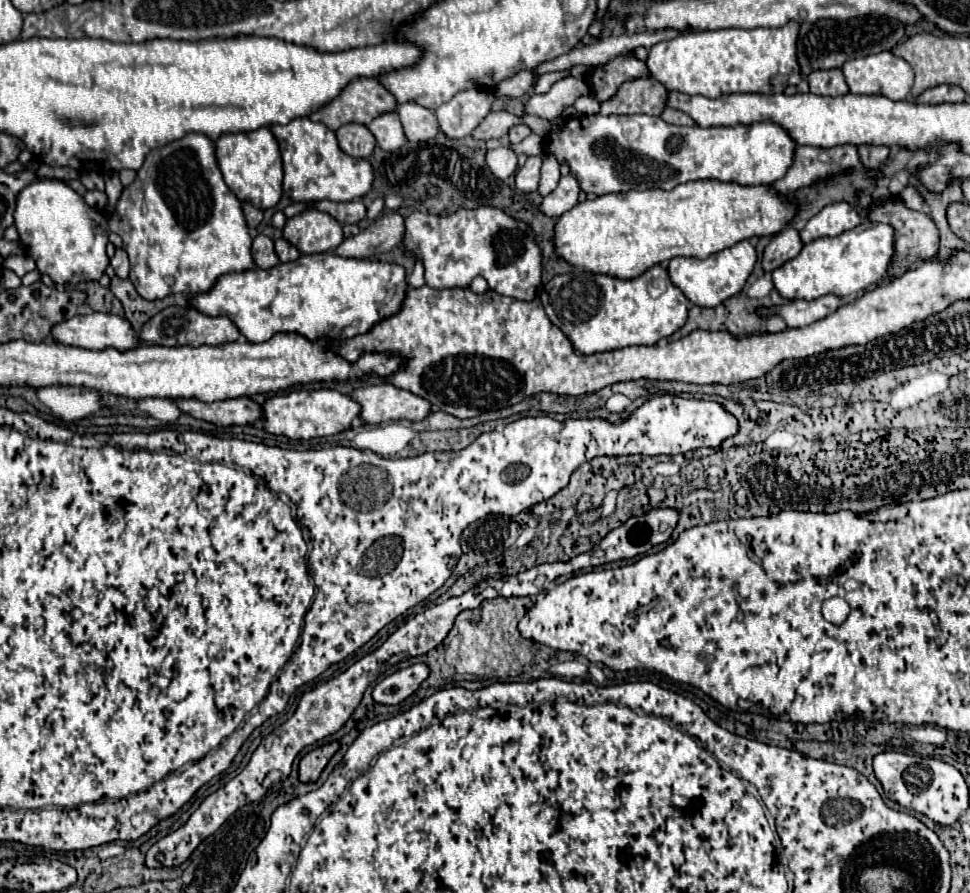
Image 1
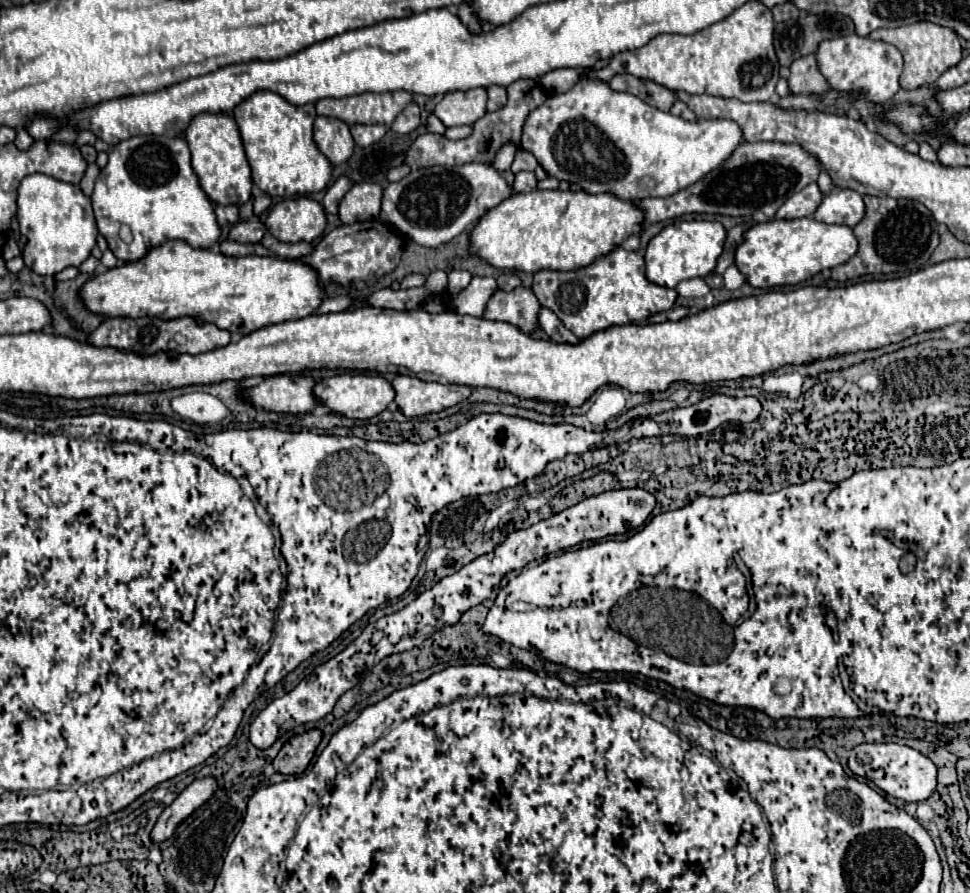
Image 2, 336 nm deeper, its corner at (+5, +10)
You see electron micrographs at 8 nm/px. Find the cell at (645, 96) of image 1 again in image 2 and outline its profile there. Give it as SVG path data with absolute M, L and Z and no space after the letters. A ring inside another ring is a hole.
M615 75L609 85L615 89L615 91L625 91L625 93L631 93L639 99L643 99L645 103L661 109L661 111L669 111L671 105L675 103L675 95L671 89L663 87L663 85L657 85L649 79L637 79L633 75Z

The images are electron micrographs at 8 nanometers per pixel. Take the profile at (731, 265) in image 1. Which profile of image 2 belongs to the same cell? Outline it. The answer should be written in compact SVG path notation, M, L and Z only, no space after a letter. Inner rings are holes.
M675 221L673 225L663 227L645 249L647 279L663 287L675 287L679 281L705 277L715 269L717 257L723 251L725 229L719 221Z

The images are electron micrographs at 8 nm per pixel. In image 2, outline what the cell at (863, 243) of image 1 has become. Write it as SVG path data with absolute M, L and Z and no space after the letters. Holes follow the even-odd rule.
M813 217L803 219L771 219L757 223L743 233L743 241L735 247L735 267L753 287L799 285L823 269L833 269L849 261L857 253L857 239L847 225L827 225Z

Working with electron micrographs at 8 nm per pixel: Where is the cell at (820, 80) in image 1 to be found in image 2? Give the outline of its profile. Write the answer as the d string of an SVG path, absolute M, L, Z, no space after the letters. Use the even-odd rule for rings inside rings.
M805 55L793 61L791 75L789 75L789 91L791 93L809 93L809 95L821 95L829 91L829 85L821 71L817 69L815 55Z

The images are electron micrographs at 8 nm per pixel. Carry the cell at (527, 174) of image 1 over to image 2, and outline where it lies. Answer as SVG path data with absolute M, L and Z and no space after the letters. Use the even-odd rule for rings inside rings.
M519 149L515 153L515 161L511 165L511 171L513 173L519 173L519 171L535 171L535 167L537 167L537 159L529 151Z

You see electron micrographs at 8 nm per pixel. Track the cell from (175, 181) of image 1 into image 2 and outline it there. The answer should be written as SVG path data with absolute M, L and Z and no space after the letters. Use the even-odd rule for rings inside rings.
M145 135L117 143L109 151L109 163L99 171L91 201L99 233L121 261L137 261L149 247L169 239L181 239L193 247L207 249L221 235L213 203L199 187L197 175L191 169L189 147L181 137L159 143L159 137ZM119 225L131 227L131 243L121 241Z

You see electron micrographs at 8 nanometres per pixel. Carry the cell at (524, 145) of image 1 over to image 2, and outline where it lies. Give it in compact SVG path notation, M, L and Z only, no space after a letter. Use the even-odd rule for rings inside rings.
M469 125L449 127L449 129L445 131L445 137L447 137L447 139L465 139L465 137L471 135L471 131L473 131L473 127L469 127Z

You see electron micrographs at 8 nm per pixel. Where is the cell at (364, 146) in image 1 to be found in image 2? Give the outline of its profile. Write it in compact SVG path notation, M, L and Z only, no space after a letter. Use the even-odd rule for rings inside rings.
M317 117L313 125L313 139L319 151L333 165L347 161L353 153L353 137L345 121L333 117Z

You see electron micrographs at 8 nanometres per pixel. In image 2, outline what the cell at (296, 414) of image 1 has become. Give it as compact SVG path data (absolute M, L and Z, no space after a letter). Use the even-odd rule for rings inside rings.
M343 373L343 375L333 375L319 381L315 385L315 397L319 399L321 405L327 405L335 413L341 413L353 419L369 419L389 407L389 403L395 399L395 389L385 377L375 375L375 373L373 375L371 373Z

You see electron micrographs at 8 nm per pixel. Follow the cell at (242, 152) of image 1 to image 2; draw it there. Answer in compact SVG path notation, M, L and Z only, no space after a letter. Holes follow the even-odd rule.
M199 113L183 133L191 149L191 167L205 195L217 205L243 205L251 197L251 169L245 159L237 123L225 113Z

